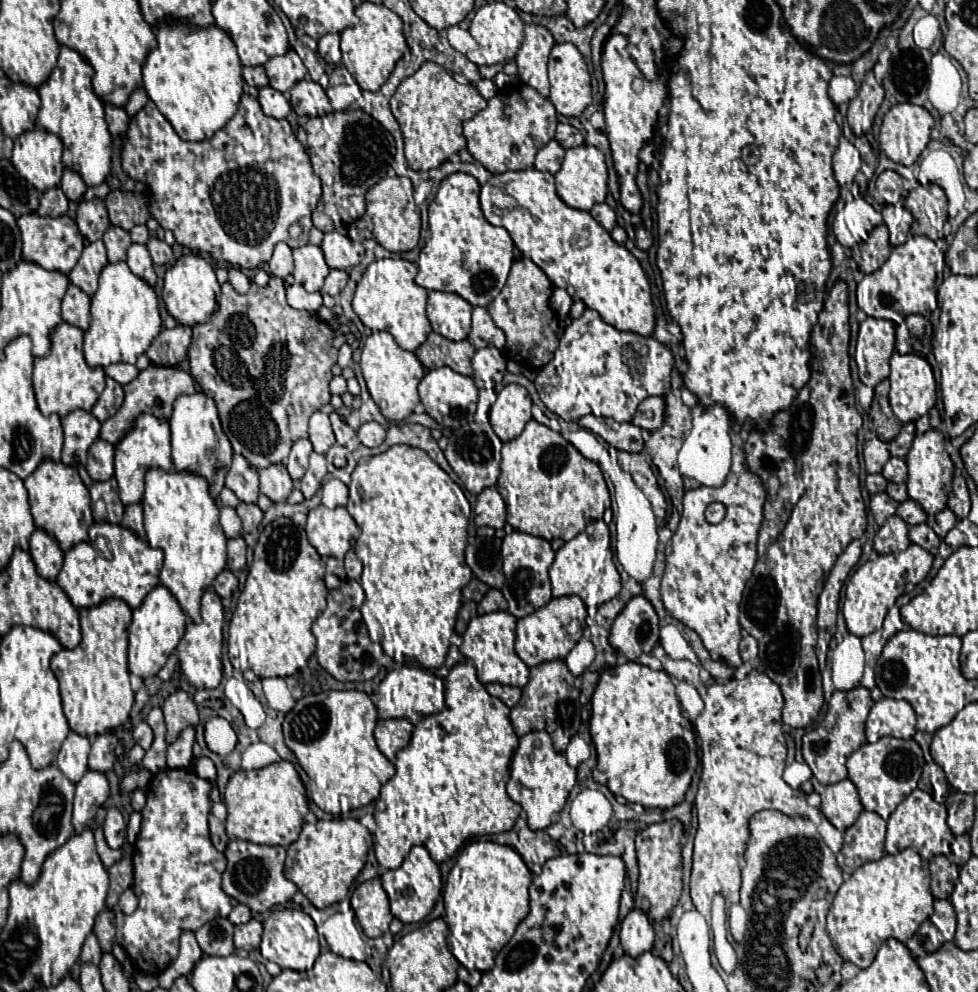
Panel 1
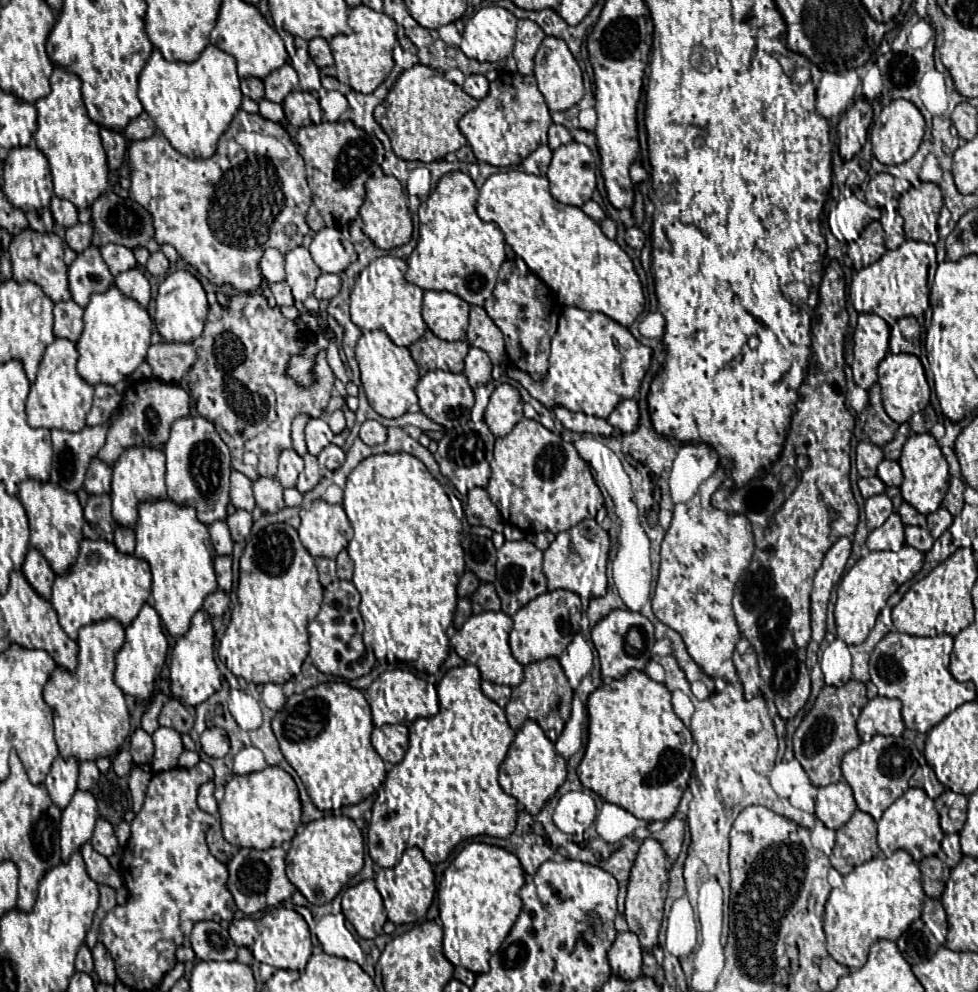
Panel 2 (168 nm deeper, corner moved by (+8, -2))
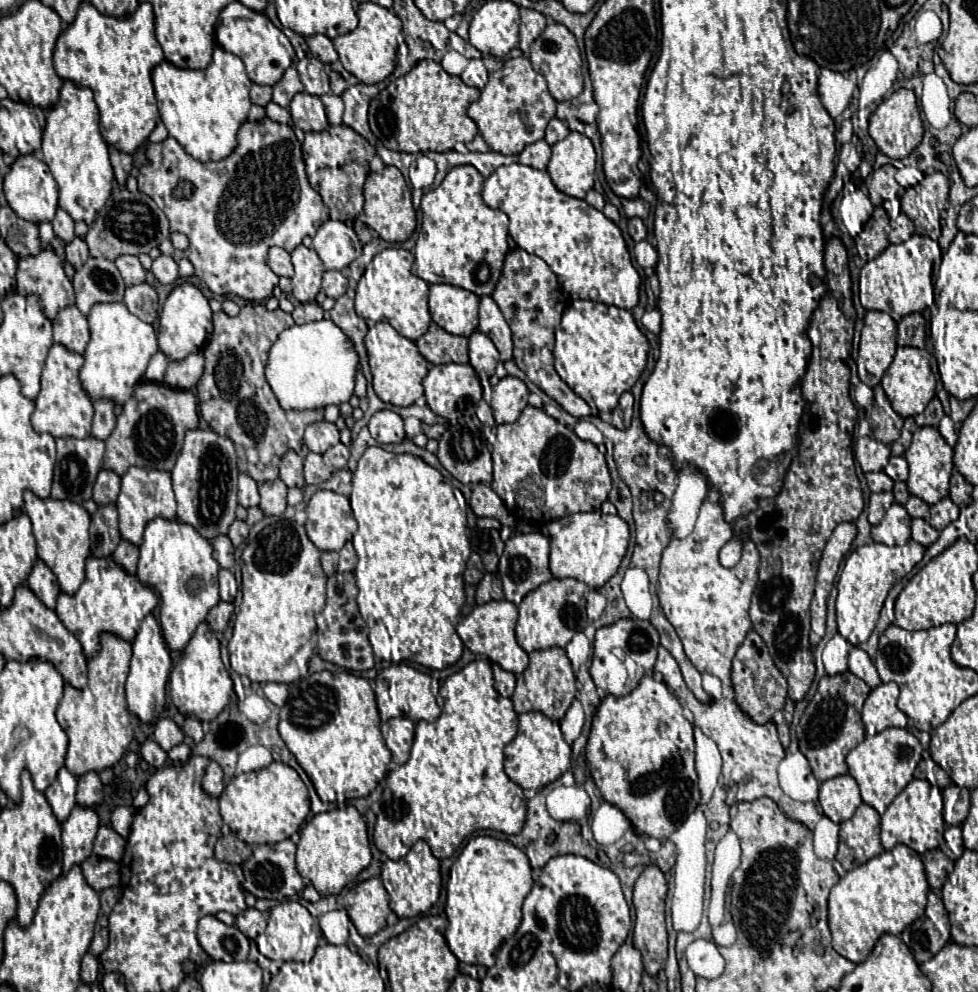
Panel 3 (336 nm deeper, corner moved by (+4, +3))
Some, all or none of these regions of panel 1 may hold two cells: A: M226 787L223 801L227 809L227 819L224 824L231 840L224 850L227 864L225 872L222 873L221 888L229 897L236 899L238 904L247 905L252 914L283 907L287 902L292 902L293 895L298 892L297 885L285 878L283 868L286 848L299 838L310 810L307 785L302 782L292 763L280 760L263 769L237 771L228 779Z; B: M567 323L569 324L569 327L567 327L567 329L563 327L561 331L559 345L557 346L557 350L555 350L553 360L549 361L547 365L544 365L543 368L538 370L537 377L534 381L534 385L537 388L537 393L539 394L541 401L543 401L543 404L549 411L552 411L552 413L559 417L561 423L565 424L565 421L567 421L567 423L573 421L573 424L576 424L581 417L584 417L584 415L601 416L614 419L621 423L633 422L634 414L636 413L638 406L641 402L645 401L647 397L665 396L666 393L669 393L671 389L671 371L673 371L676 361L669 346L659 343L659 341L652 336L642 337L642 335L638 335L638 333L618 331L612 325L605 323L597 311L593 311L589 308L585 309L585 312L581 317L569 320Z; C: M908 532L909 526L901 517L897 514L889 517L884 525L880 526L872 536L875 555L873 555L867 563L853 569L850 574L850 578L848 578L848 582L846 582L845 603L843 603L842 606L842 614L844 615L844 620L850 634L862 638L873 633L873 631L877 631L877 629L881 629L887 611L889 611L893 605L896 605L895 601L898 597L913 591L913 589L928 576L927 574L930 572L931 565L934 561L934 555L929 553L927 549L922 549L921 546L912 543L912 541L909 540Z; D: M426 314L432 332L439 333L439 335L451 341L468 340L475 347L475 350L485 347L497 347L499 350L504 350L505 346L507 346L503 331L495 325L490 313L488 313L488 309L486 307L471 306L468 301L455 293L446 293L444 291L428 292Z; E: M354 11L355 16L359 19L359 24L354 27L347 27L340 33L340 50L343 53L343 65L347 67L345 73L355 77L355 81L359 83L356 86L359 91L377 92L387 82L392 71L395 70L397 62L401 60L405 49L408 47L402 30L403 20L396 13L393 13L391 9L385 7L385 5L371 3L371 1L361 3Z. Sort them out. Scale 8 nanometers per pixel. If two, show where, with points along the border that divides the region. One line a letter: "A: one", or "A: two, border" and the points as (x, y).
A: two, border (231, 839), (234, 837), (259, 844), (279, 845), (285, 848)
B: one
C: two, border (911, 541), (899, 552), (875, 554)
D: two, border (473, 306), (470, 328), (466, 336), (467, 339)
E: one

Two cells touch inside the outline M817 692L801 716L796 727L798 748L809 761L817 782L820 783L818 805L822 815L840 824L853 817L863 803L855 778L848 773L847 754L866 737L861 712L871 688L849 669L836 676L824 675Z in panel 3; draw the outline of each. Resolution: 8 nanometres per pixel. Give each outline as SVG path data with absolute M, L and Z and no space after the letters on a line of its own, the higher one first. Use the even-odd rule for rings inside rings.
M849 669L836 676L824 675L820 679L817 692L801 716L796 727L798 748L809 761L817 782L848 773L847 754L866 737L861 712L871 688Z
M849 773L820 783L818 805L822 815L840 824L853 817L863 803L855 778Z

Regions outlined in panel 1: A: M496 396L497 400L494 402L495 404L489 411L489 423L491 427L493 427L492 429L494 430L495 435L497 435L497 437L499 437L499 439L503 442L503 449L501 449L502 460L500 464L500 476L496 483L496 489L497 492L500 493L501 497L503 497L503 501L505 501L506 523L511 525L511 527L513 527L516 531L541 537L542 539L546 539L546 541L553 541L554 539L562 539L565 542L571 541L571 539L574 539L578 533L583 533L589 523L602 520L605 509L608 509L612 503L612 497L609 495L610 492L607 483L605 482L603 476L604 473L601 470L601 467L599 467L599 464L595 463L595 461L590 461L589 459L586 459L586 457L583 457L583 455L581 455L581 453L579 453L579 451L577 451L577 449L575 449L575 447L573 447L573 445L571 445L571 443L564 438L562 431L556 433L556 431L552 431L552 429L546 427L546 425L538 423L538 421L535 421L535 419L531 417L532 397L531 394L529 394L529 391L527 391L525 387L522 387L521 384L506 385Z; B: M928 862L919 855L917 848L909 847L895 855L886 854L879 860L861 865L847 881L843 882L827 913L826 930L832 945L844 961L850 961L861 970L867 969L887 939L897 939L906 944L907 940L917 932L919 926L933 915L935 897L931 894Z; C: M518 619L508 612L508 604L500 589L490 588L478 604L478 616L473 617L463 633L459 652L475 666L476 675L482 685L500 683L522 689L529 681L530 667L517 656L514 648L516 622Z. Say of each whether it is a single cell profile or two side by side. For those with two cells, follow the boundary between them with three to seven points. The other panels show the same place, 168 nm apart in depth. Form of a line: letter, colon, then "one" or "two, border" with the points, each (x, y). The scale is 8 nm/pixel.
A: two, border (532, 418), (516, 436), (503, 443)
B: one
C: two, border (507, 611), (496, 610), (478, 614)

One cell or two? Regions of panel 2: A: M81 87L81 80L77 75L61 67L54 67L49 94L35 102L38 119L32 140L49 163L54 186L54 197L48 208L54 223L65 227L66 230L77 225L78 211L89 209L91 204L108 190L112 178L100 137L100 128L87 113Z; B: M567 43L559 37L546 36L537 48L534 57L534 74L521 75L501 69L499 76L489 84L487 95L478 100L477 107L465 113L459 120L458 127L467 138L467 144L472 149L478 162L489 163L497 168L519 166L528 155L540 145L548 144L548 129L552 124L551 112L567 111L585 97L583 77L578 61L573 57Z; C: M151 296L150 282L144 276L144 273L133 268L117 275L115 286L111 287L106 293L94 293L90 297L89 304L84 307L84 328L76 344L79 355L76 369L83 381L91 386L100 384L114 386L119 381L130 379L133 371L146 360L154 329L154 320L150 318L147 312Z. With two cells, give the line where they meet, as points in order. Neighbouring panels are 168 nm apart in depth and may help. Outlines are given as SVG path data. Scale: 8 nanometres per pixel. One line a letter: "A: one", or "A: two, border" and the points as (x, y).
A: two, border (54, 196), (67, 198), (78, 210)
B: two, border (534, 74), (537, 88), (550, 112)
C: two, border (115, 286), (128, 298), (132, 298), (146, 310)

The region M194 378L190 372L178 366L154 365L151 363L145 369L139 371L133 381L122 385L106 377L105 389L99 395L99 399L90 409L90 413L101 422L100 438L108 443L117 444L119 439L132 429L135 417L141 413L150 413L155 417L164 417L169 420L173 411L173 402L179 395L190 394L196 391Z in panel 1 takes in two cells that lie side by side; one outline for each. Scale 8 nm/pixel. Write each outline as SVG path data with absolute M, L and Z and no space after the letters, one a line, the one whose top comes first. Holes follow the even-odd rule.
M151 363L145 369L139 371L133 381L122 385L124 390L124 401L115 415L101 422L100 438L108 443L117 444L119 439L132 429L135 417L141 413L150 413L155 417L164 417L169 420L173 411L173 402L179 395L190 394L196 391L194 378L190 372L178 366L154 365Z
M106 377L105 389L99 395L99 399L90 409L90 413L99 420L99 422L106 421L112 415L117 413L124 401L123 386L111 377Z

